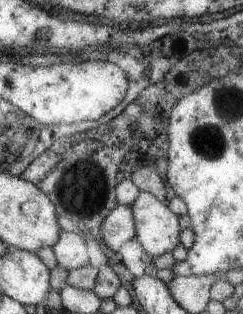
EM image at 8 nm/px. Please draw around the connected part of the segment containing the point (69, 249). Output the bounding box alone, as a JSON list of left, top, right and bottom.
[51,228,89,271]

